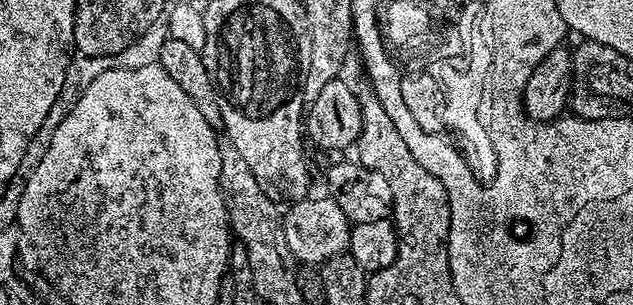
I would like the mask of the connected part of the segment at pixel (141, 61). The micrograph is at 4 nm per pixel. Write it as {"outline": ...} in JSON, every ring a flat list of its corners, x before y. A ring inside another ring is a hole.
{"outline":[[160,19,156,25,149,27,149,31,142,33,121,56,72,56,69,67,65,71,65,83,61,83,61,95,57,95,57,99,53,99,53,107,49,107,49,115,45,115,45,123,41,123,41,127,37,127,37,135,33,135,29,147,25,151,25,155,21,159,18,176,26,179,29,175,33,175,33,167,37,167,37,163,41,163,41,159,45,156,45,151,49,151,49,143,53,140,53,131,57,131,57,127,61,127,61,119,65,119,65,115,69,115,69,111,73,111,77,99,81,99,81,95,87,90,89,83,93,83,93,79,97,79,100,75,105,75,105,71,109,71,110,69,124,68,124,65,126,65,126,68,132,69,138,65,156,64,161,55,161,47,165,47,168,36,168,22]]}

